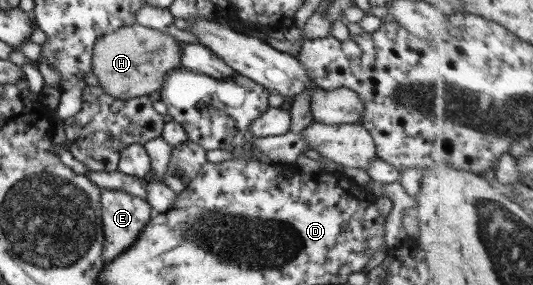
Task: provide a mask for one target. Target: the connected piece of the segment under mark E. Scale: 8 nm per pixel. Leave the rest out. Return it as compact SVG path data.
M107 188L102 189L100 201L105 236L102 256L112 261L139 241L144 225L153 217L152 206L136 195Z

